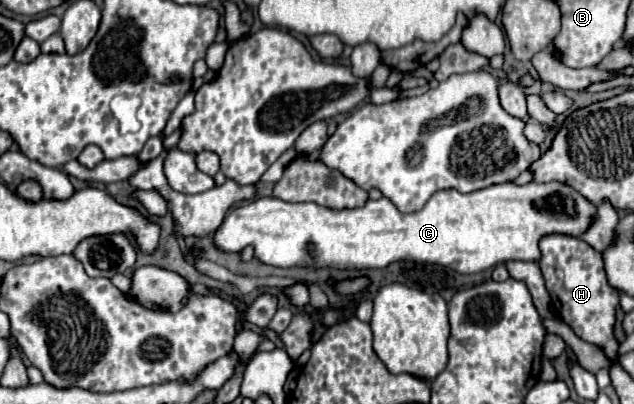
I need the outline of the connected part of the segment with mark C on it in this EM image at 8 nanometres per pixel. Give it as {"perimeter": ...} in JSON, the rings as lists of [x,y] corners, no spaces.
{"perimeter":[[[550,181],[550,183],[528,183],[528,185],[516,185],[516,183],[502,183],[502,185],[494,185],[494,187],[486,187],[482,191],[472,191],[472,193],[460,193],[460,191],[454,191],[454,189],[446,189],[446,191],[438,191],[434,193],[428,203],[420,209],[420,211],[414,211],[414,213],[400,213],[386,197],[380,197],[376,201],[368,199],[364,207],[356,207],[356,209],[330,209],[330,207],[322,207],[322,205],[316,205],[316,203],[288,203],[288,201],[282,201],[282,199],[276,199],[276,197],[254,197],[250,201],[244,201],[242,205],[234,207],[228,211],[228,215],[224,217],[224,221],[220,223],[220,227],[216,229],[214,233],[214,245],[216,249],[224,251],[224,253],[242,253],[248,245],[254,247],[254,257],[260,259],[262,263],[266,265],[274,265],[274,267],[332,267],[332,269],[382,269],[382,267],[388,267],[390,263],[394,261],[414,261],[414,263],[424,263],[424,265],[442,265],[442,267],[450,267],[458,273],[464,273],[464,275],[470,275],[470,273],[480,273],[488,267],[494,267],[498,263],[504,263],[504,261],[512,261],[512,259],[518,259],[518,261],[538,261],[538,239],[544,237],[544,235],[550,235],[550,233],[564,233],[564,235],[574,235],[578,237],[582,231],[586,231],[586,223],[590,223],[590,211],[594,211],[594,205],[582,197],[574,187],[566,185],[566,183],[558,183],[558,181]]]}

